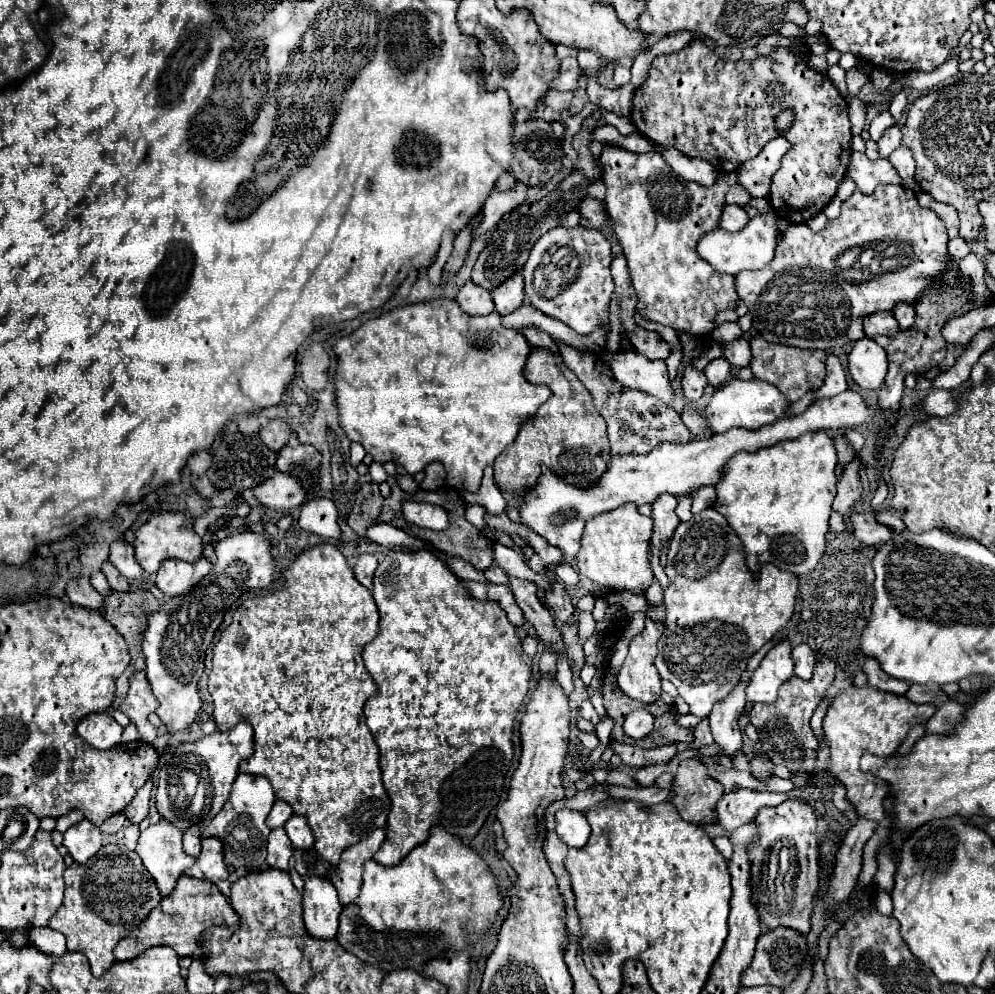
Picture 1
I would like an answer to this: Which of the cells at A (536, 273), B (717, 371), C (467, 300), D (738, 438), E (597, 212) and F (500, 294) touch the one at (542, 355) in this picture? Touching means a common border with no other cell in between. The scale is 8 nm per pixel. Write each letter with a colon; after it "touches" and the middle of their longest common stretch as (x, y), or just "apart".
A: apart
B: apart
C: apart
D: touches (565, 479)
E: apart
F: apart

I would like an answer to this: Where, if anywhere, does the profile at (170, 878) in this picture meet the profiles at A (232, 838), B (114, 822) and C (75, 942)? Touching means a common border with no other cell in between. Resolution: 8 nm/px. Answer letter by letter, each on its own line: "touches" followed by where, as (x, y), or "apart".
A: apart
B: apart
C: touches (148, 873)

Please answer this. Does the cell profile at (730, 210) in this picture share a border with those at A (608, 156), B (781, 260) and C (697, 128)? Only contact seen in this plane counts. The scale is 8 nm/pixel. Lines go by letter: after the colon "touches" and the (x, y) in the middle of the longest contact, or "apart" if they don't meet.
A: touches (720, 214)
B: apart
C: apart

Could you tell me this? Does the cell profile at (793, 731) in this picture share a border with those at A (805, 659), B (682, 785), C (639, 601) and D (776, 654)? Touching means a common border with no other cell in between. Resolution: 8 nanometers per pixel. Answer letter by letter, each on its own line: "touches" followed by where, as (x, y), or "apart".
A: touches (811, 675)
B: apart
C: apart
D: touches (777, 693)

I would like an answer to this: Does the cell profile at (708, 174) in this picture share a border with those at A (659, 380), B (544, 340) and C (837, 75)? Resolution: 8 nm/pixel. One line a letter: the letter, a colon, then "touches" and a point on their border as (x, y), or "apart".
A: apart
B: apart
C: apart

